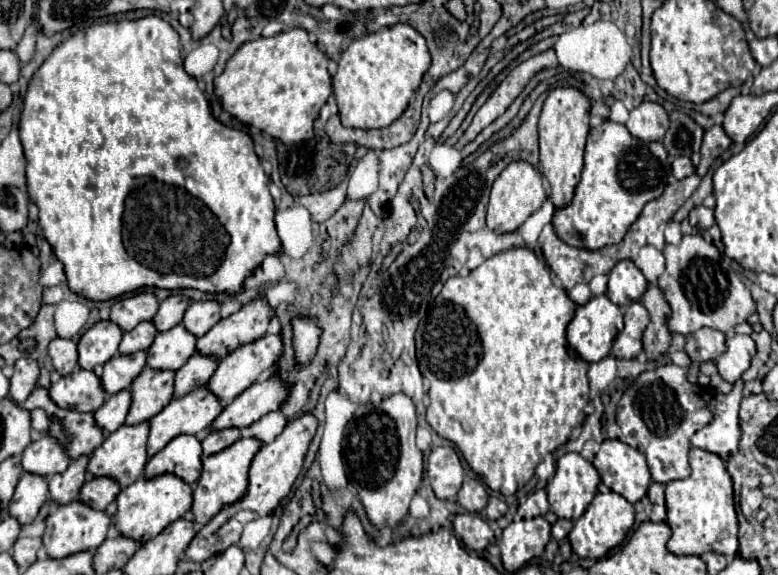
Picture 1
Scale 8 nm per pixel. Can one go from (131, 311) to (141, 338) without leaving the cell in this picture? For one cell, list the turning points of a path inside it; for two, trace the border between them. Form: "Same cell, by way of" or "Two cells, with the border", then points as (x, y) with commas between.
Two cells, with the border (123, 332), (132, 331), (132, 329), (134, 329), (136, 325), (139, 325), (144, 321), (151, 321)

